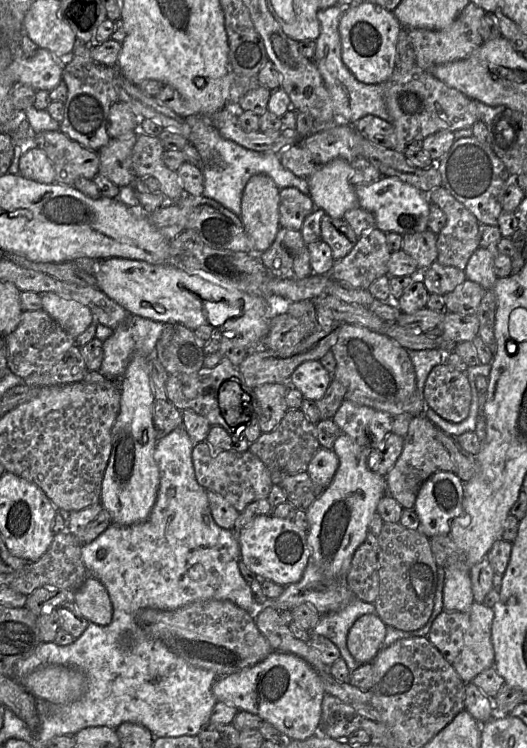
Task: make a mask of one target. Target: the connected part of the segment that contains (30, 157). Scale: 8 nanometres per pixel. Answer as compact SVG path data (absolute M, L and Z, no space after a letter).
M37 145L27 148L19 159L19 173L40 183L55 182L55 171L47 154Z

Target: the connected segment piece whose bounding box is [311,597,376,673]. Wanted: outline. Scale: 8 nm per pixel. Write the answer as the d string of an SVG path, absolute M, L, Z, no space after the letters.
M353 597L342 609L321 615L321 618L311 635L320 635L331 640L339 649L341 657L346 661L349 671L352 673L360 665L350 653L347 647L347 637L354 622L365 614L376 613L373 603L368 603Z

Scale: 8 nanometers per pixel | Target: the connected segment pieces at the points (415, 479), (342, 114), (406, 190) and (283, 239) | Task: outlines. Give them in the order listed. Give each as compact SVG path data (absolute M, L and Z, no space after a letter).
M415 416L404 438L402 452L386 476L386 494L392 496L403 509L414 509L418 491L431 475L439 471L456 473L452 457L438 439L438 430L439 428L426 416Z
M338 4L318 11L320 35L316 40L316 52L313 59L331 97L336 118L344 123L354 124L366 115L374 115L390 122L384 86L358 81L342 61L339 24L343 13L344 8Z
M383 176L368 185L356 185L355 192L359 207L370 212L376 227L385 233L413 234L428 228L430 201L426 193L397 177Z
M280 227L273 244L259 258L269 274L280 279L300 280L313 273L300 231Z

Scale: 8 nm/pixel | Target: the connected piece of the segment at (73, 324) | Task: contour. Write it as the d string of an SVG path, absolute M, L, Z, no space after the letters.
M55 292L43 293L41 297L42 309L46 311L74 339L83 333L93 321L97 321L90 308L79 301L67 299Z

